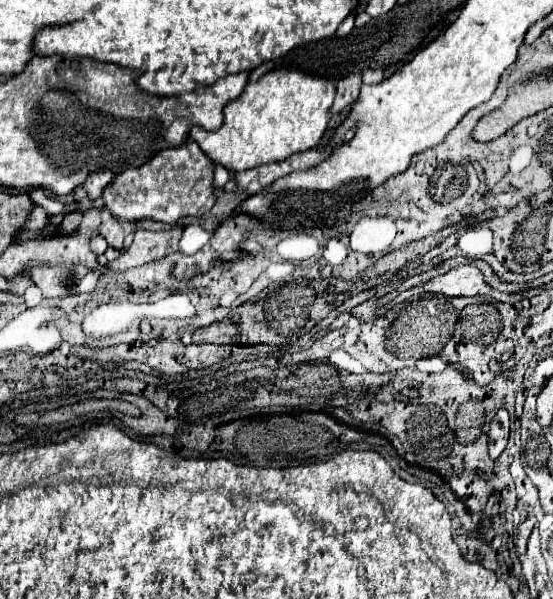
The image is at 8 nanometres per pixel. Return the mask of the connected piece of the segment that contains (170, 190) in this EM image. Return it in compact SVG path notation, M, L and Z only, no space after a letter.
M194 140L178 148L160 150L146 164L138 168L128 168L118 174L104 190L98 202L94 202L84 186L74 190L74 200L78 204L78 212L86 212L90 208L100 208L116 216L118 220L138 222L144 218L152 218L158 222L178 222L186 216L202 216L206 214L214 202L214 162L200 150Z

